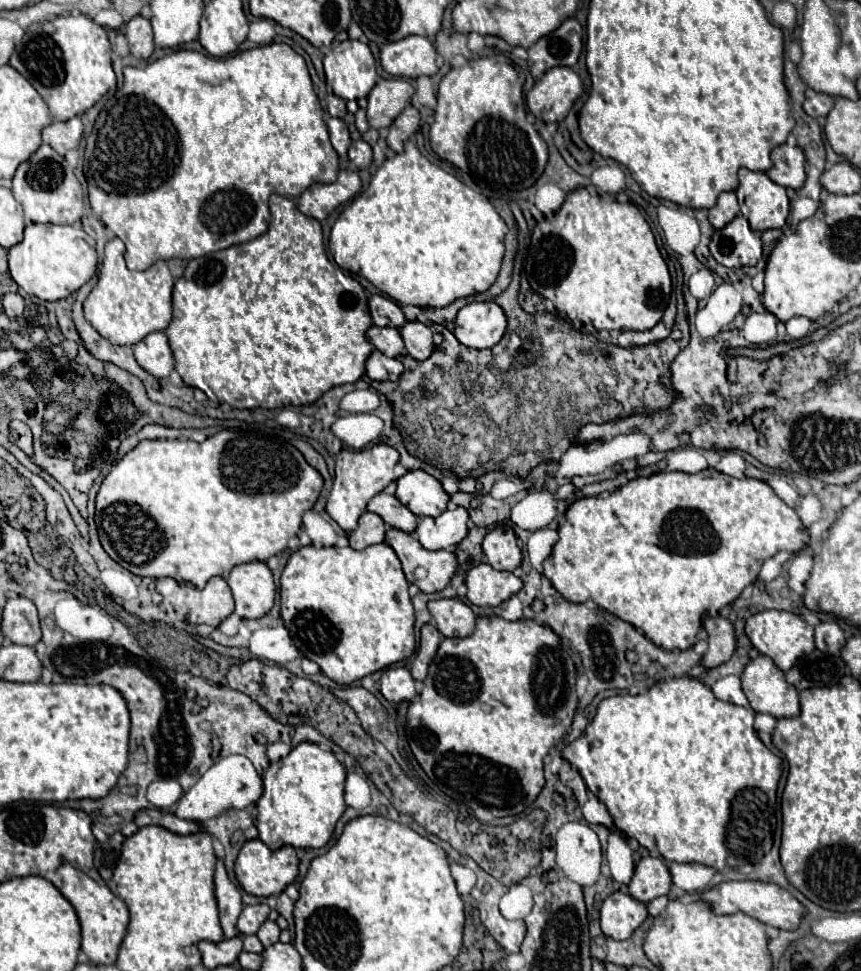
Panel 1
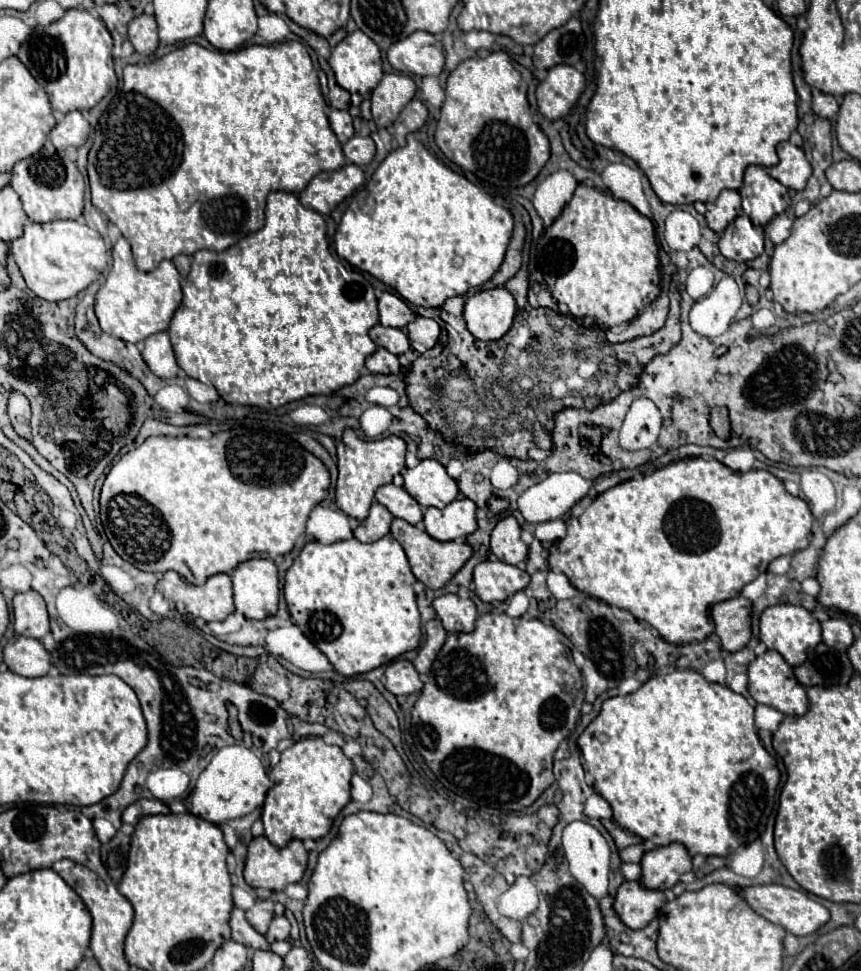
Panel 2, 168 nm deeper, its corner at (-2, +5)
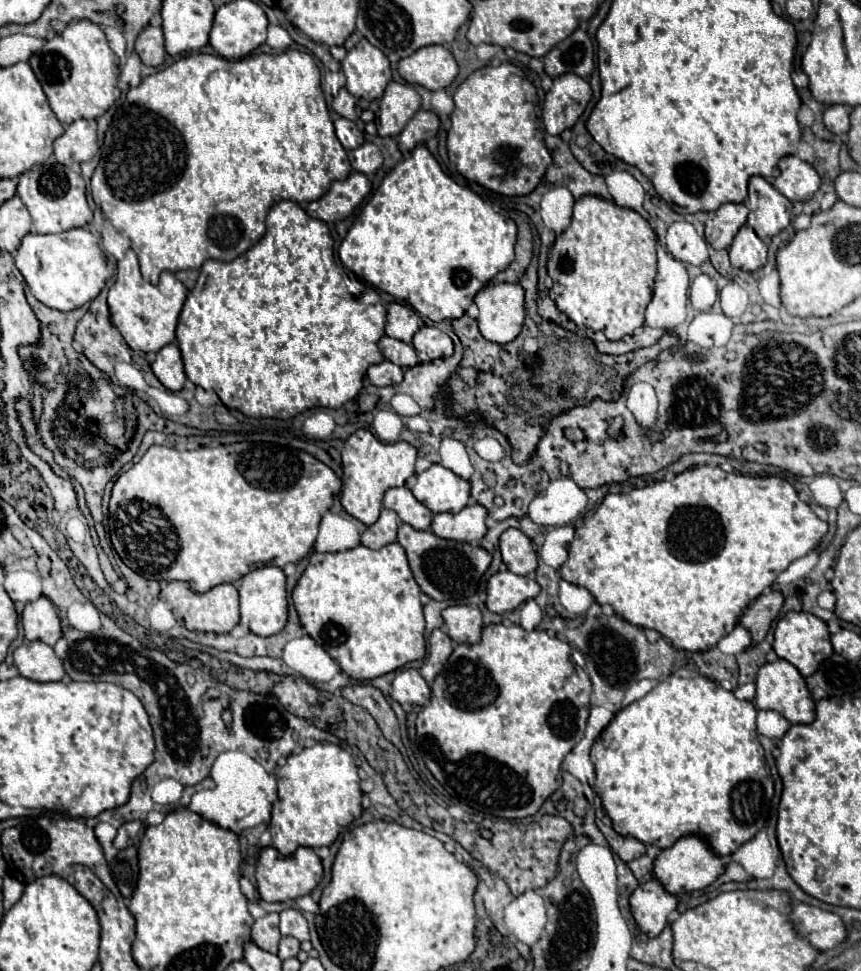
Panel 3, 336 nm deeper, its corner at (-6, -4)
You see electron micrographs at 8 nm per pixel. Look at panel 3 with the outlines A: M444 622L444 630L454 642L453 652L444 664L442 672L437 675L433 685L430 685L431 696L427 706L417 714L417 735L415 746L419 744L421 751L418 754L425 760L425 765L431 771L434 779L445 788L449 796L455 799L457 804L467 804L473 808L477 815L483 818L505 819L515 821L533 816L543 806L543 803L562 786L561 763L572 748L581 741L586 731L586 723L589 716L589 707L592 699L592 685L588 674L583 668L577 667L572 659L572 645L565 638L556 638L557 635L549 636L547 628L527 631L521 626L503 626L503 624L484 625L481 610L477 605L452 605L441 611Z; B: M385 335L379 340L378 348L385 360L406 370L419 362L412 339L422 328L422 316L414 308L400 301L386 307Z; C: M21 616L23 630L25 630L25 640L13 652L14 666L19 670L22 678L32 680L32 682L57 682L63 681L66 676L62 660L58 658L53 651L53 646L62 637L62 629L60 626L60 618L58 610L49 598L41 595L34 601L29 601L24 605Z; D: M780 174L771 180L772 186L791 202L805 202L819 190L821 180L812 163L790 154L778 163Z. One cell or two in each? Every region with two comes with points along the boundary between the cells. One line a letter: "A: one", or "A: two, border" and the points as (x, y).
A: two, border (484, 625), (481, 630), (481, 637), (476, 643), (455, 644)
B: two, border (385, 335), (398, 339), (411, 343)
C: two, border (26, 641), (38, 639), (51, 647)
D: one

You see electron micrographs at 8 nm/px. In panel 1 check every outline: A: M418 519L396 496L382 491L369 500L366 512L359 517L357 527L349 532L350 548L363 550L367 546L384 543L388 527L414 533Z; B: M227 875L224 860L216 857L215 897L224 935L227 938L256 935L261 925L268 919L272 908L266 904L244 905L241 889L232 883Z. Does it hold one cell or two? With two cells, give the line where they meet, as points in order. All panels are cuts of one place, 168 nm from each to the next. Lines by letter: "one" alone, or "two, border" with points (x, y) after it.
A: two, border (366, 511), (376, 513), (388, 526)
B: two, border (244, 905), (235, 922), (235, 928), (239, 934)

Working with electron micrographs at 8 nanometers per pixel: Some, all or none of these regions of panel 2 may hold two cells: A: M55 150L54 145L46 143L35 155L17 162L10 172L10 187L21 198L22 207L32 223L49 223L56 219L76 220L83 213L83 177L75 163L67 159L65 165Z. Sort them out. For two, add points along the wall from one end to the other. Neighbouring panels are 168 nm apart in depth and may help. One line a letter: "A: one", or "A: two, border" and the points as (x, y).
A: one

